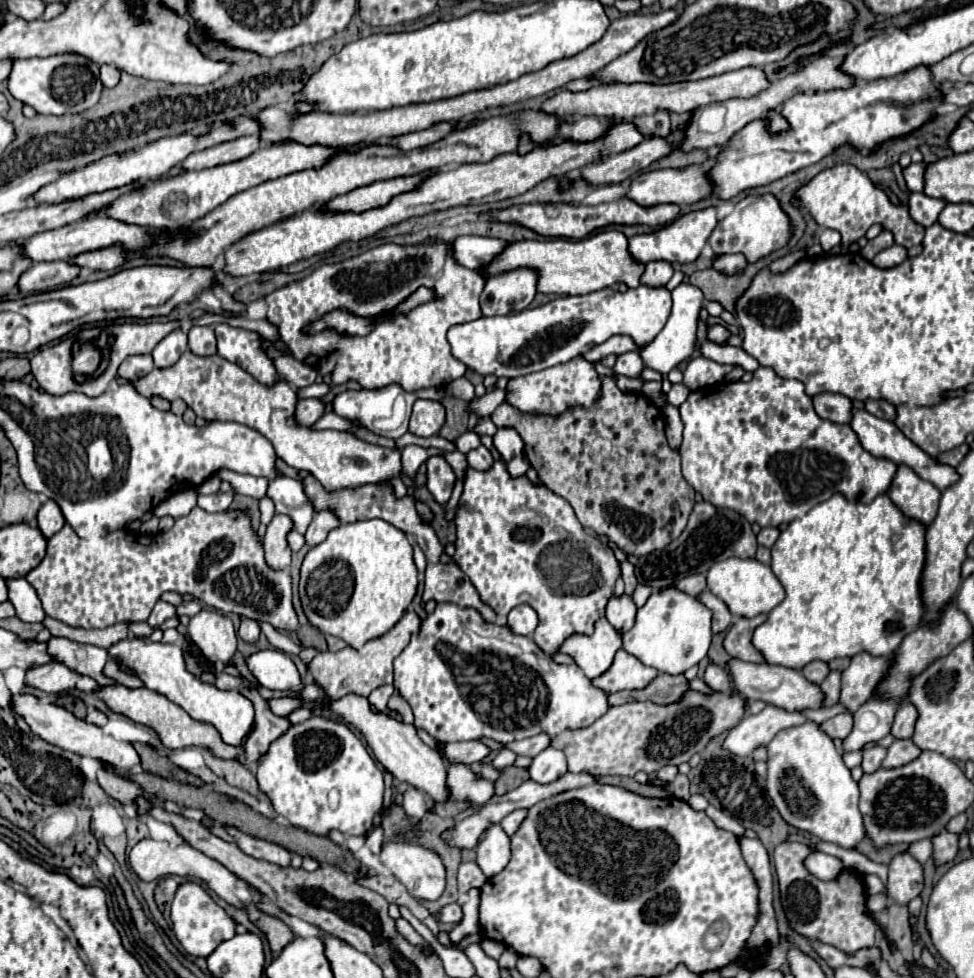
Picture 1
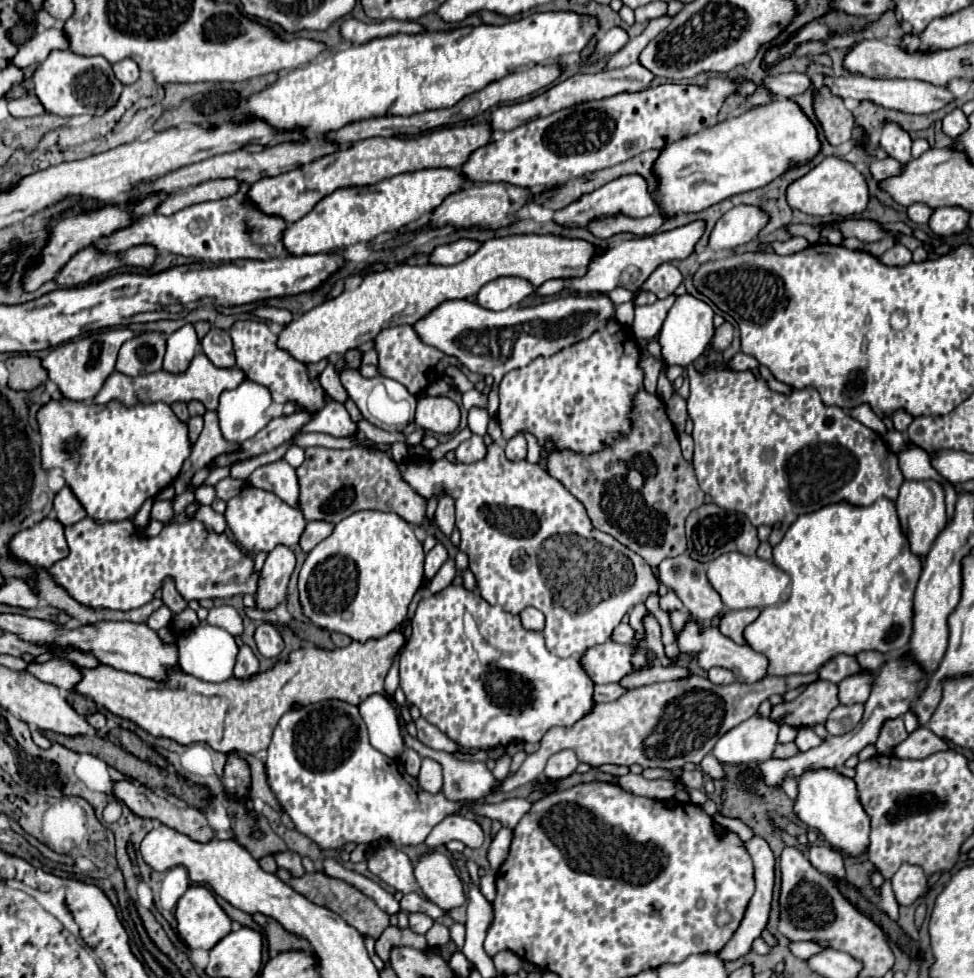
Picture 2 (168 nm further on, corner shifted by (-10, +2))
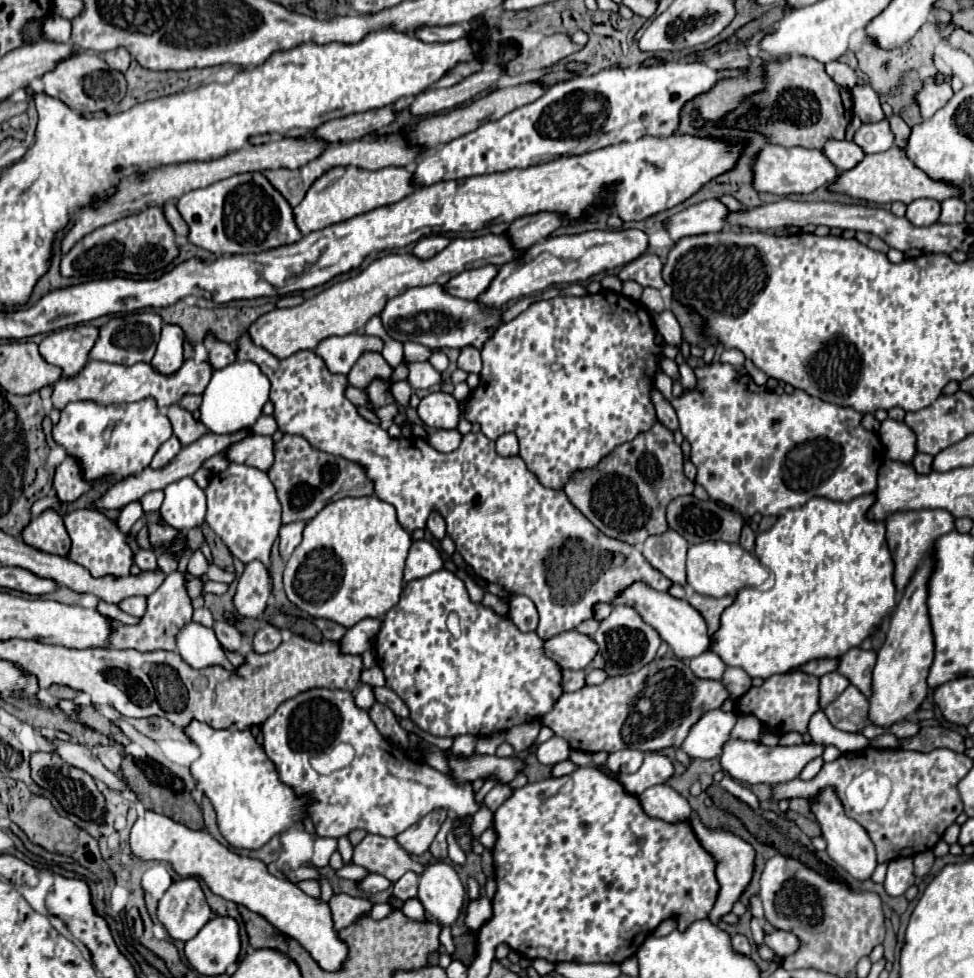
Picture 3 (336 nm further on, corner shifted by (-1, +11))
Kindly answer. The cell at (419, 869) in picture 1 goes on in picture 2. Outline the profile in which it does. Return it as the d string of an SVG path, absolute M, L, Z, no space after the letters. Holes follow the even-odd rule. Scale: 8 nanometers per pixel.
M431 852L421 856L415 864L415 878L427 900L441 910L449 912L465 904L463 884L445 854Z

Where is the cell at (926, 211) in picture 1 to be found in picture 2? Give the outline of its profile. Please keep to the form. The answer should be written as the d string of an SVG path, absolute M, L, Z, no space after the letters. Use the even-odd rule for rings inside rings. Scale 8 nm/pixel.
M913 204L913 206L907 208L907 216L909 216L909 220L915 222L915 224L925 224L925 222L929 220L931 212L933 212L933 210L931 210L929 206L925 206L925 204Z

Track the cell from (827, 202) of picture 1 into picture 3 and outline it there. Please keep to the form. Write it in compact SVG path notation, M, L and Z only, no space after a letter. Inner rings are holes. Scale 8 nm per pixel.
M766 145L758 161L754 165L754 189L762 193L772 195L808 195L816 191L818 187L824 187L826 183L834 181L838 177L838 169L830 163L830 159L822 151L806 149L806 147L782 147L782 145Z

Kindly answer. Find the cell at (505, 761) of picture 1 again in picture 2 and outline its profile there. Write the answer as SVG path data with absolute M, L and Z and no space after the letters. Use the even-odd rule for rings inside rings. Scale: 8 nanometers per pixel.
M507 754L501 756L501 758L497 760L497 766L493 768L493 776L495 776L495 780L503 780L503 778L509 776L509 762L511 762L511 758L509 758Z

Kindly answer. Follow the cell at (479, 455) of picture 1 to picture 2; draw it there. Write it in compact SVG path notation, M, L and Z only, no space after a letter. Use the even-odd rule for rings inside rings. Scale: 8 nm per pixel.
M473 434L469 440L461 442L455 450L455 458L459 462L465 462L465 464L471 464L471 462L477 462L485 456L485 442L481 436Z

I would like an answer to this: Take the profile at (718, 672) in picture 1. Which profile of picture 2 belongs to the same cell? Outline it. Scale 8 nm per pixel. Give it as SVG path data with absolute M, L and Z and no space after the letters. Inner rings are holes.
M711 668L707 678L709 678L713 684L733 684L733 682L735 682L733 672L727 670L727 668Z

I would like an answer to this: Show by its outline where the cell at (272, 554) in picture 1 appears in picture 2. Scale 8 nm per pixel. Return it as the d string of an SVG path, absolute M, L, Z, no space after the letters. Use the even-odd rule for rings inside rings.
M277 546L259 572L259 588L255 590L257 610L275 610L287 592L289 576L295 568L295 554L287 546Z

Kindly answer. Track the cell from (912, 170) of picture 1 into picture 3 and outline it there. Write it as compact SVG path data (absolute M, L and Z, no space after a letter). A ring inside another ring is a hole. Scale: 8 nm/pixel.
M830 141L824 147L824 155L838 167L838 171L848 171L854 169L864 157L866 153L852 141Z

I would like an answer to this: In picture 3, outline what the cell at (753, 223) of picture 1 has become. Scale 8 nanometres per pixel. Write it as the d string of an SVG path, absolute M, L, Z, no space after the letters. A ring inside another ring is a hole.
M708 199L698 205L692 205L666 221L668 233L674 241L690 235L704 235L704 233L718 233L728 223L728 207L718 199Z

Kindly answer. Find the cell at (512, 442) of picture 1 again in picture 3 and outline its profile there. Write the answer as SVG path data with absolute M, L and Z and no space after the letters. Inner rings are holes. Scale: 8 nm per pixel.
M504 433L496 439L496 451L502 455L502 457L508 457L508 455L518 455L518 439L514 433Z

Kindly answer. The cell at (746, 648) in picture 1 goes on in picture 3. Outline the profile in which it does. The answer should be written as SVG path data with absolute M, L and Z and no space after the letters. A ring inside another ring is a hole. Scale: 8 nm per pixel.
M690 593L688 595L688 603L706 619L706 625L708 625L710 633L716 633L720 629L720 617L722 617L724 609L734 603L734 599L736 597L732 597L732 595L726 595L722 599L700 595L700 593Z

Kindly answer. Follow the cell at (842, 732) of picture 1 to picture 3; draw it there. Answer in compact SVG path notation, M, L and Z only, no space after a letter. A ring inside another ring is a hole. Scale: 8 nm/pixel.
M850 685L836 701L826 705L822 711L836 729L862 731L870 723L868 709L868 699L854 685Z

